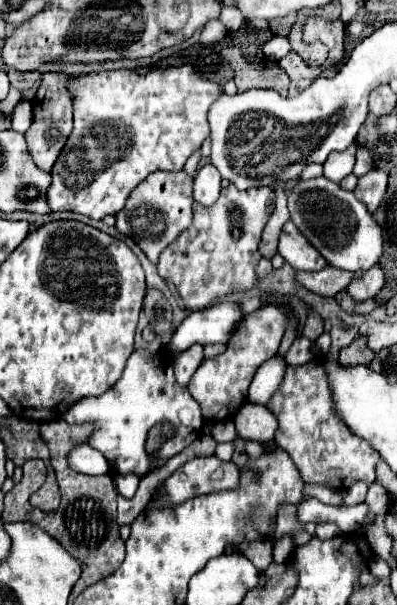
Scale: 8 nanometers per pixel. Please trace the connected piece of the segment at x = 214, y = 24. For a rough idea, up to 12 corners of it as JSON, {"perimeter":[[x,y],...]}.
{"perimeter":[[219,19],[203,27],[199,41],[203,45],[219,43],[227,29]]}

